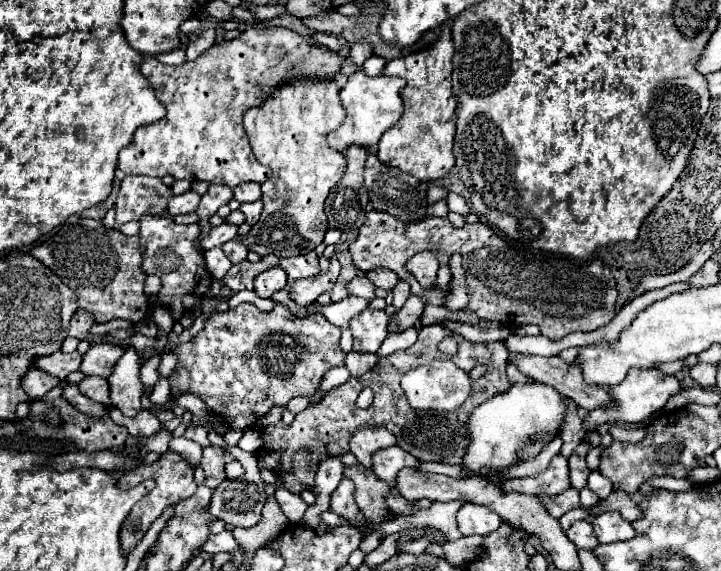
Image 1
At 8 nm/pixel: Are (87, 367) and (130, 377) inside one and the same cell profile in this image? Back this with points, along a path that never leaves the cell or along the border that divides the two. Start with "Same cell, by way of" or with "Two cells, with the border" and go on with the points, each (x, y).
Two cells, with the border (108, 379), (112, 375), (112, 372), (114, 371), (114, 366), (116, 365), (116, 362), (122, 357), (122, 354), (124, 354), (126, 346)

